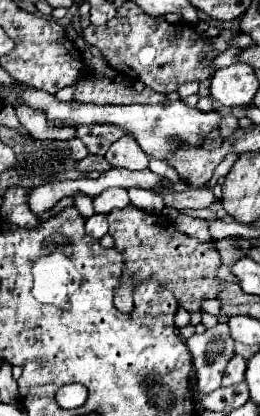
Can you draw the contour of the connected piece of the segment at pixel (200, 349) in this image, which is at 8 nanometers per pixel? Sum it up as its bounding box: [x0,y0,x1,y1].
[186,322,234,394]

